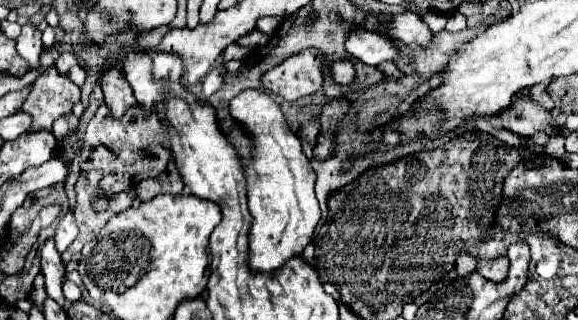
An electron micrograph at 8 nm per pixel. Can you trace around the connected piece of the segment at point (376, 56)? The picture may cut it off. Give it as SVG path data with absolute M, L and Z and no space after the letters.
M356 27L346 37L346 53L366 65L378 65L382 61L394 61L400 53L394 49L394 41L380 33L370 33L362 27Z

